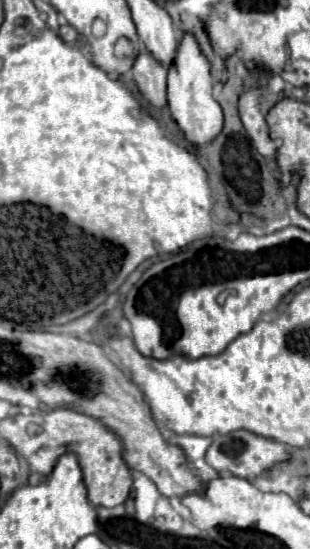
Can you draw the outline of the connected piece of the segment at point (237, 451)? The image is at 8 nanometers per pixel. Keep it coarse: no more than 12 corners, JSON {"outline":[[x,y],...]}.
{"outline":[[234,431],[214,437],[206,463],[248,481],[286,461],[286,445]]}

